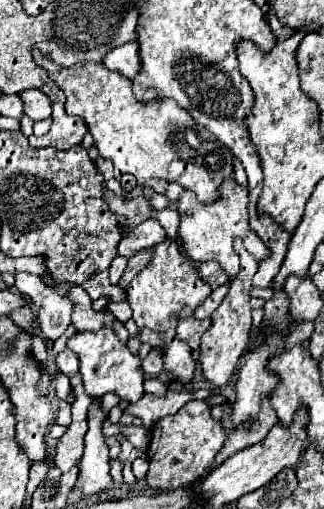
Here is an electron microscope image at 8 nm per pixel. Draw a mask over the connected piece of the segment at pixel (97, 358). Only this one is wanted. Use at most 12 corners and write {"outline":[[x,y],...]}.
{"outline":[[111,329],[75,333],[89,397],[143,397],[141,361]]}

